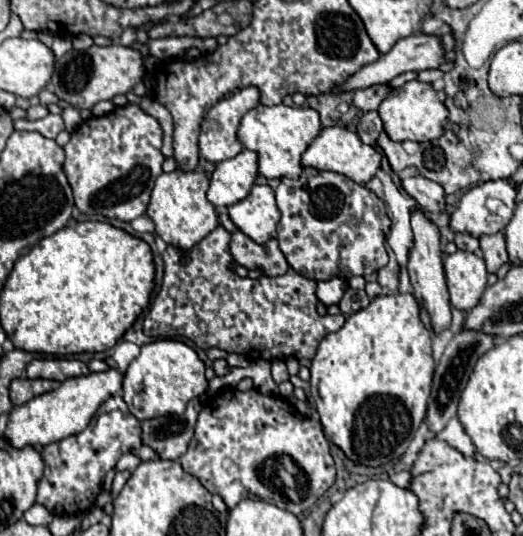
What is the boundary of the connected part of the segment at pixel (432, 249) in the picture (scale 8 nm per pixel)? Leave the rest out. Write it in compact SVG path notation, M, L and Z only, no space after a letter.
M419 206L411 208L411 230L413 230L413 248L409 252L407 270L413 284L413 296L417 302L431 314L435 334L441 334L451 324L451 304L449 304L449 290L445 284L443 272L443 254L441 254L441 234L439 228L425 216L425 210Z

